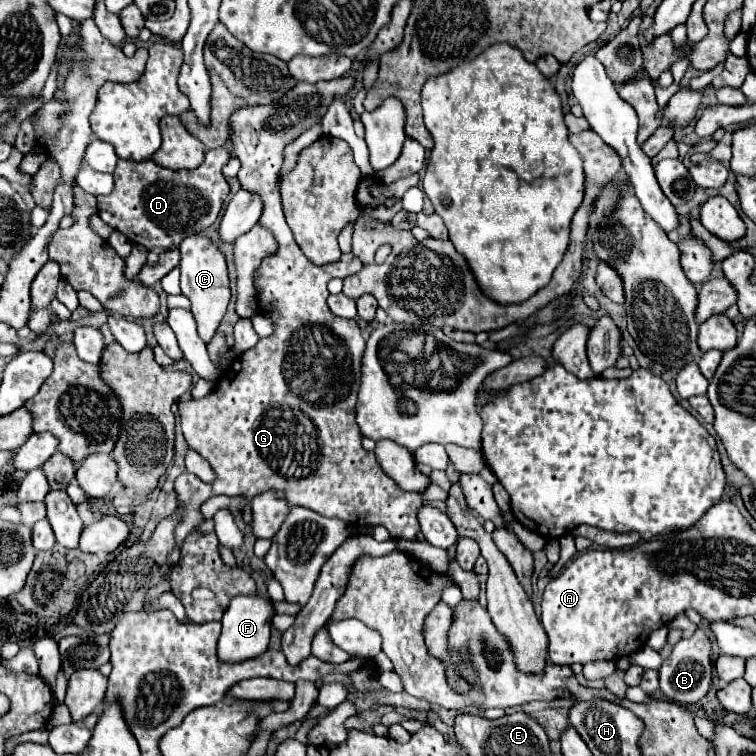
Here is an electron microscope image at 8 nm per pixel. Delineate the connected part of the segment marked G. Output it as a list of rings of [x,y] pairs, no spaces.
[[[353,70],[349,76],[335,78],[335,80],[329,80],[329,82],[315,82],[315,84],[311,84],[311,82],[299,82],[299,84],[297,84],[293,90],[289,90],[281,100],[277,100],[277,104],[261,106],[261,108],[241,108],[241,110],[237,110],[237,112],[231,116],[231,124],[233,124],[233,134],[231,134],[233,156],[241,160],[241,170],[239,170],[237,178],[239,178],[243,190],[253,192],[253,194],[257,194],[257,196],[261,198],[261,202],[263,202],[263,214],[261,214],[261,218],[259,218],[259,224],[265,226],[265,228],[269,228],[269,230],[273,232],[273,238],[277,240],[277,252],[271,254],[271,256],[267,256],[267,258],[261,262],[261,266],[255,270],[255,274],[257,274],[255,282],[257,282],[257,292],[259,292],[259,296],[257,296],[257,314],[263,314],[263,316],[271,318],[275,330],[273,330],[273,334],[271,334],[269,338],[261,338],[261,340],[257,342],[255,348],[251,348],[249,352],[243,352],[241,356],[237,356],[237,358],[229,364],[229,368],[219,376],[215,390],[213,390],[207,398],[201,398],[201,400],[189,400],[189,402],[179,402],[179,414],[181,414],[181,426],[183,426],[185,440],[187,440],[187,444],[189,444],[189,448],[193,448],[195,452],[199,452],[199,454],[211,464],[211,468],[213,468],[215,474],[217,474],[217,480],[211,482],[211,484],[198,484],[198,481],[196,484],[196,481],[190,477],[190,473],[183,473],[175,480],[177,500],[185,504],[183,520],[181,520],[179,526],[175,528],[177,548],[179,548],[181,542],[185,540],[187,532],[191,532],[193,526],[197,526],[197,524],[203,522],[201,504],[203,504],[205,500],[209,500],[211,496],[217,496],[217,494],[239,496],[239,494],[243,494],[243,496],[247,498],[245,508],[243,508],[243,510],[245,510],[245,512],[243,512],[243,520],[249,524],[249,522],[251,522],[251,498],[253,498],[255,494],[259,494],[259,492],[265,492],[265,490],[283,490],[283,492],[287,494],[287,500],[289,500],[291,504],[301,504],[301,506],[305,506],[305,508],[309,508],[309,510],[313,510],[313,512],[321,512],[321,516],[339,518],[339,520],[347,522],[347,524],[349,524],[351,528],[355,528],[355,530],[367,530],[369,526],[383,524],[383,526],[389,530],[389,534],[391,534],[393,538],[403,538],[403,540],[417,540],[417,534],[421,532],[421,530],[419,530],[419,524],[417,524],[417,516],[415,516],[417,508],[423,504],[421,494],[401,490],[389,476],[385,476],[385,474],[381,472],[381,468],[379,468],[379,464],[377,464],[377,460],[375,460],[375,454],[373,454],[373,452],[367,452],[367,450],[361,446],[361,432],[359,432],[357,422],[355,422],[355,416],[353,416],[353,408],[355,408],[355,404],[357,404],[357,392],[359,392],[359,384],[361,384],[361,358],[363,358],[363,352],[365,352],[365,338],[361,336],[361,328],[357,326],[355,320],[345,320],[345,318],[333,316],[333,312],[331,312],[329,306],[327,306],[327,298],[329,298],[327,284],[329,284],[329,280],[331,280],[331,278],[347,278],[349,274],[357,274],[357,272],[361,270],[361,260],[359,260],[353,252],[347,252],[347,254],[343,254],[337,262],[331,262],[331,264],[325,264],[325,266],[311,264],[309,258],[307,258],[307,256],[301,252],[301,248],[297,246],[297,242],[295,242],[295,238],[293,238],[293,232],[289,230],[289,226],[287,226],[287,222],[285,222],[285,216],[283,216],[283,210],[281,210],[281,198],[279,198],[277,184],[275,184],[275,182],[277,182],[277,176],[279,176],[279,170],[281,170],[281,164],[283,164],[283,148],[285,148],[289,142],[293,142],[299,134],[303,134],[305,130],[309,130],[311,126],[321,124],[321,120],[323,120],[323,116],[325,116],[329,104],[331,104],[335,98],[345,96],[345,94],[353,88],[353,84],[355,84],[355,74],[357,74],[357,70]]]

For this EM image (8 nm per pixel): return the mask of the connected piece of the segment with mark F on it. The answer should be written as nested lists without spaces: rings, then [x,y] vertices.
[[[235,596],[229,604],[229,608],[223,614],[223,632],[217,642],[217,656],[225,664],[237,664],[243,660],[257,658],[267,652],[269,646],[269,632],[271,632],[271,618],[273,618],[273,606],[265,598],[259,596]]]

